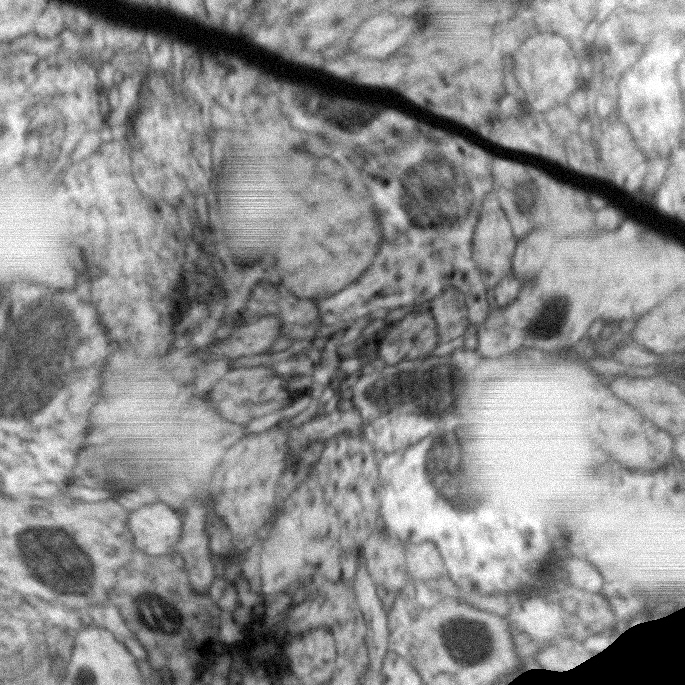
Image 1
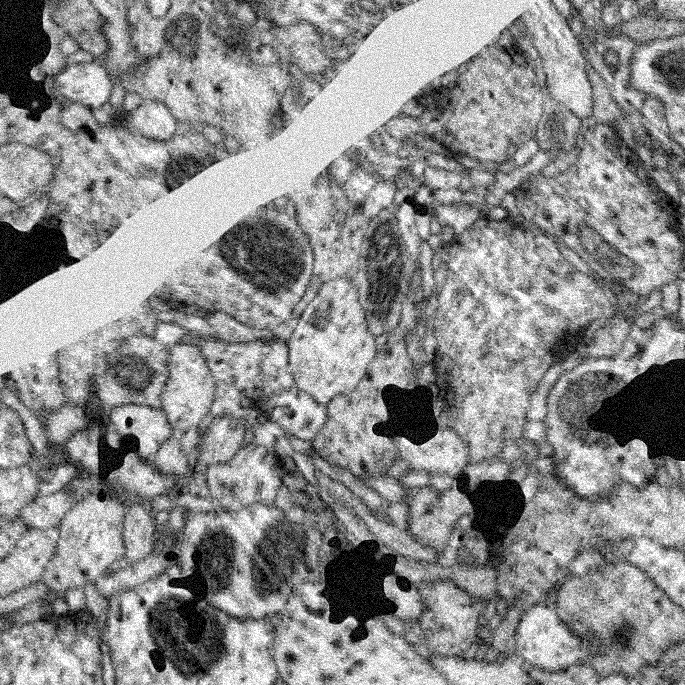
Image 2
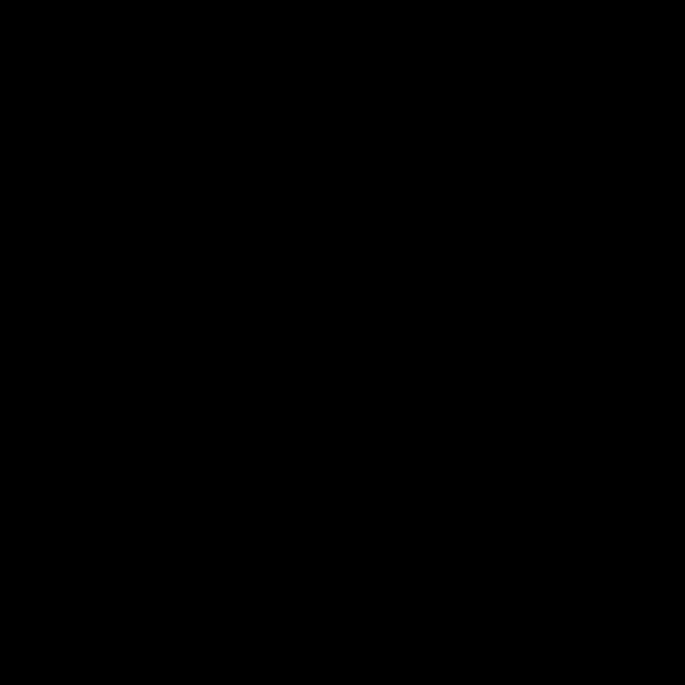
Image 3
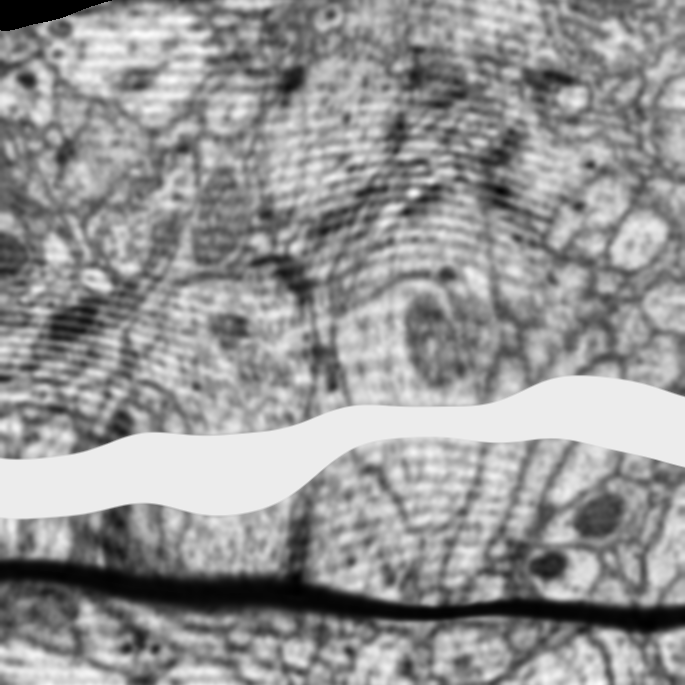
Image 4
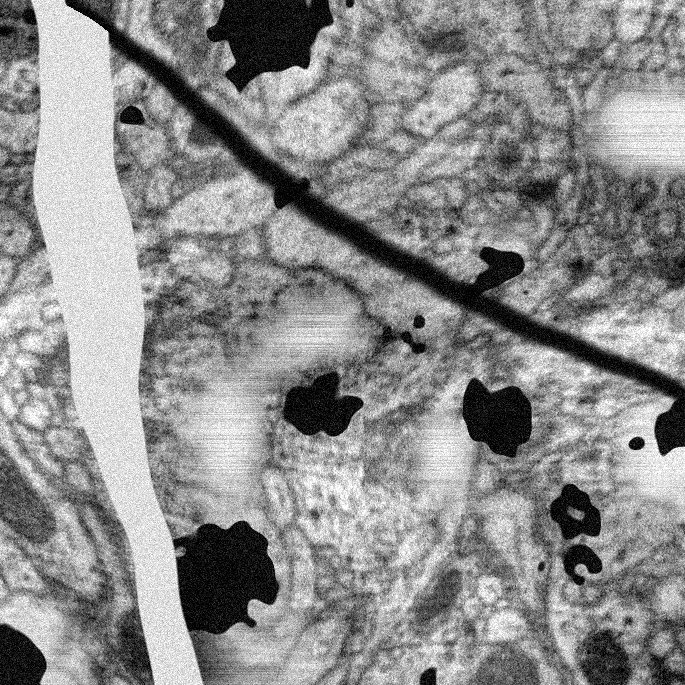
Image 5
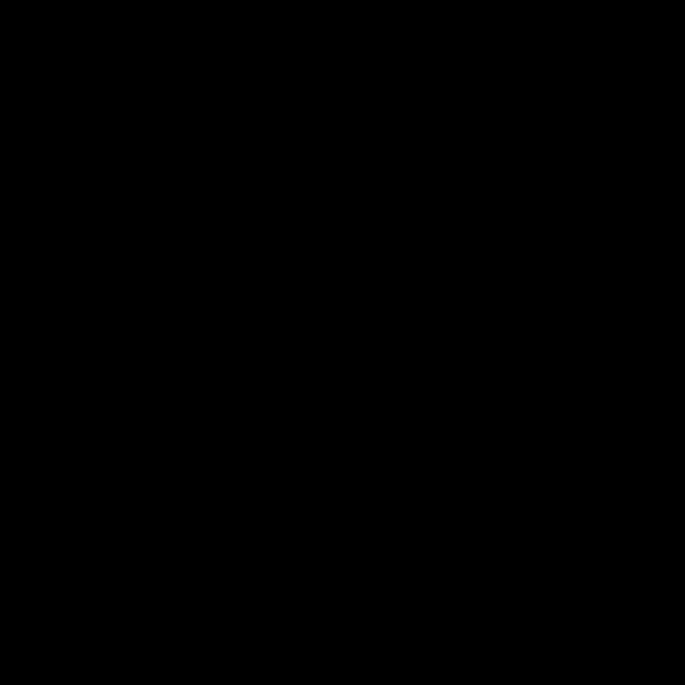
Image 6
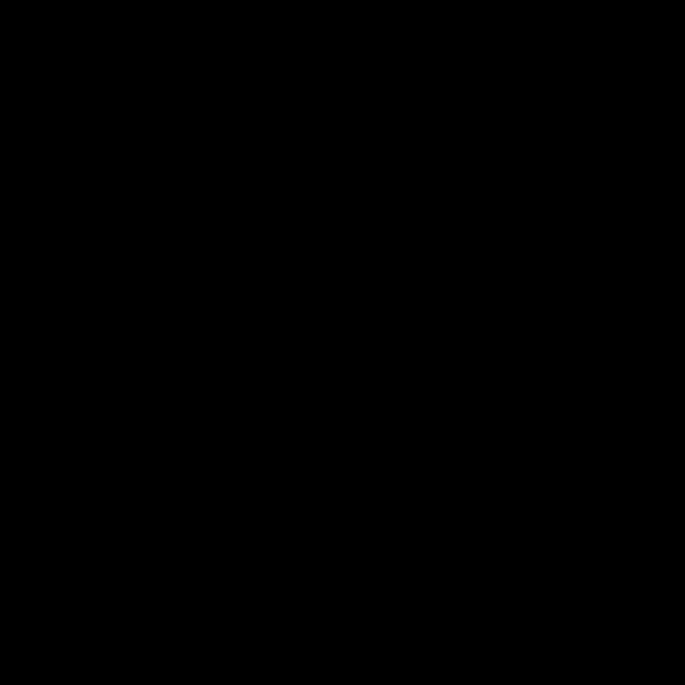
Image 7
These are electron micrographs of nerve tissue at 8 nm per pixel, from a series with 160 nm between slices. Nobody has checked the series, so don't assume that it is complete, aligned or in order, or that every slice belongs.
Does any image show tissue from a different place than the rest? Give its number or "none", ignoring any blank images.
none

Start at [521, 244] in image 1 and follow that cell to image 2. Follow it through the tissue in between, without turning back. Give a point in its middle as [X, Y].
[144, 428]

